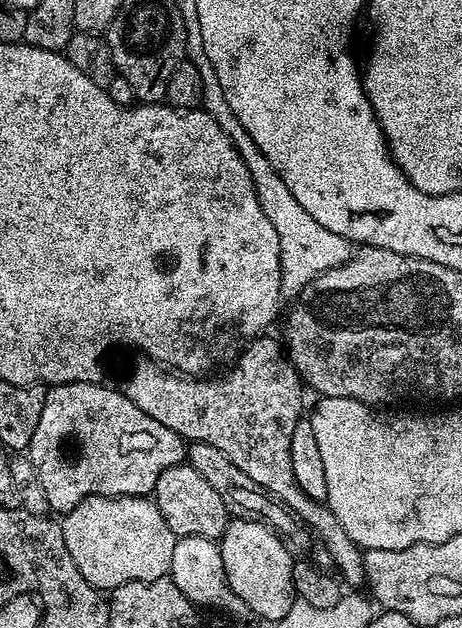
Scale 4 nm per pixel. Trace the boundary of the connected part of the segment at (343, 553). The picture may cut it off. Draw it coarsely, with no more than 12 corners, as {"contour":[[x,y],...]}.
{"contour":[[253,338],[222,377],[141,359],[123,391],[186,442],[219,447],[321,540],[349,587],[365,554],[299,487],[303,382]]}

